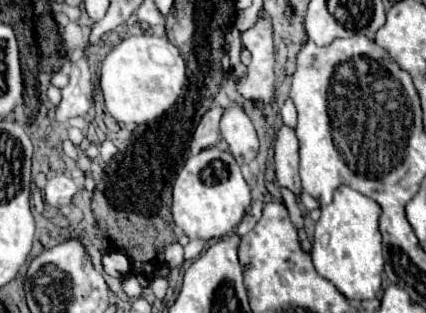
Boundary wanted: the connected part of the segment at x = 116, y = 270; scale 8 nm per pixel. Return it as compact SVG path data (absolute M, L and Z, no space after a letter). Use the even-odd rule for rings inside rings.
M109 252L103 256L103 266L105 266L105 272L115 276L115 278L125 278L131 270L131 262L129 258L123 254L123 252Z

